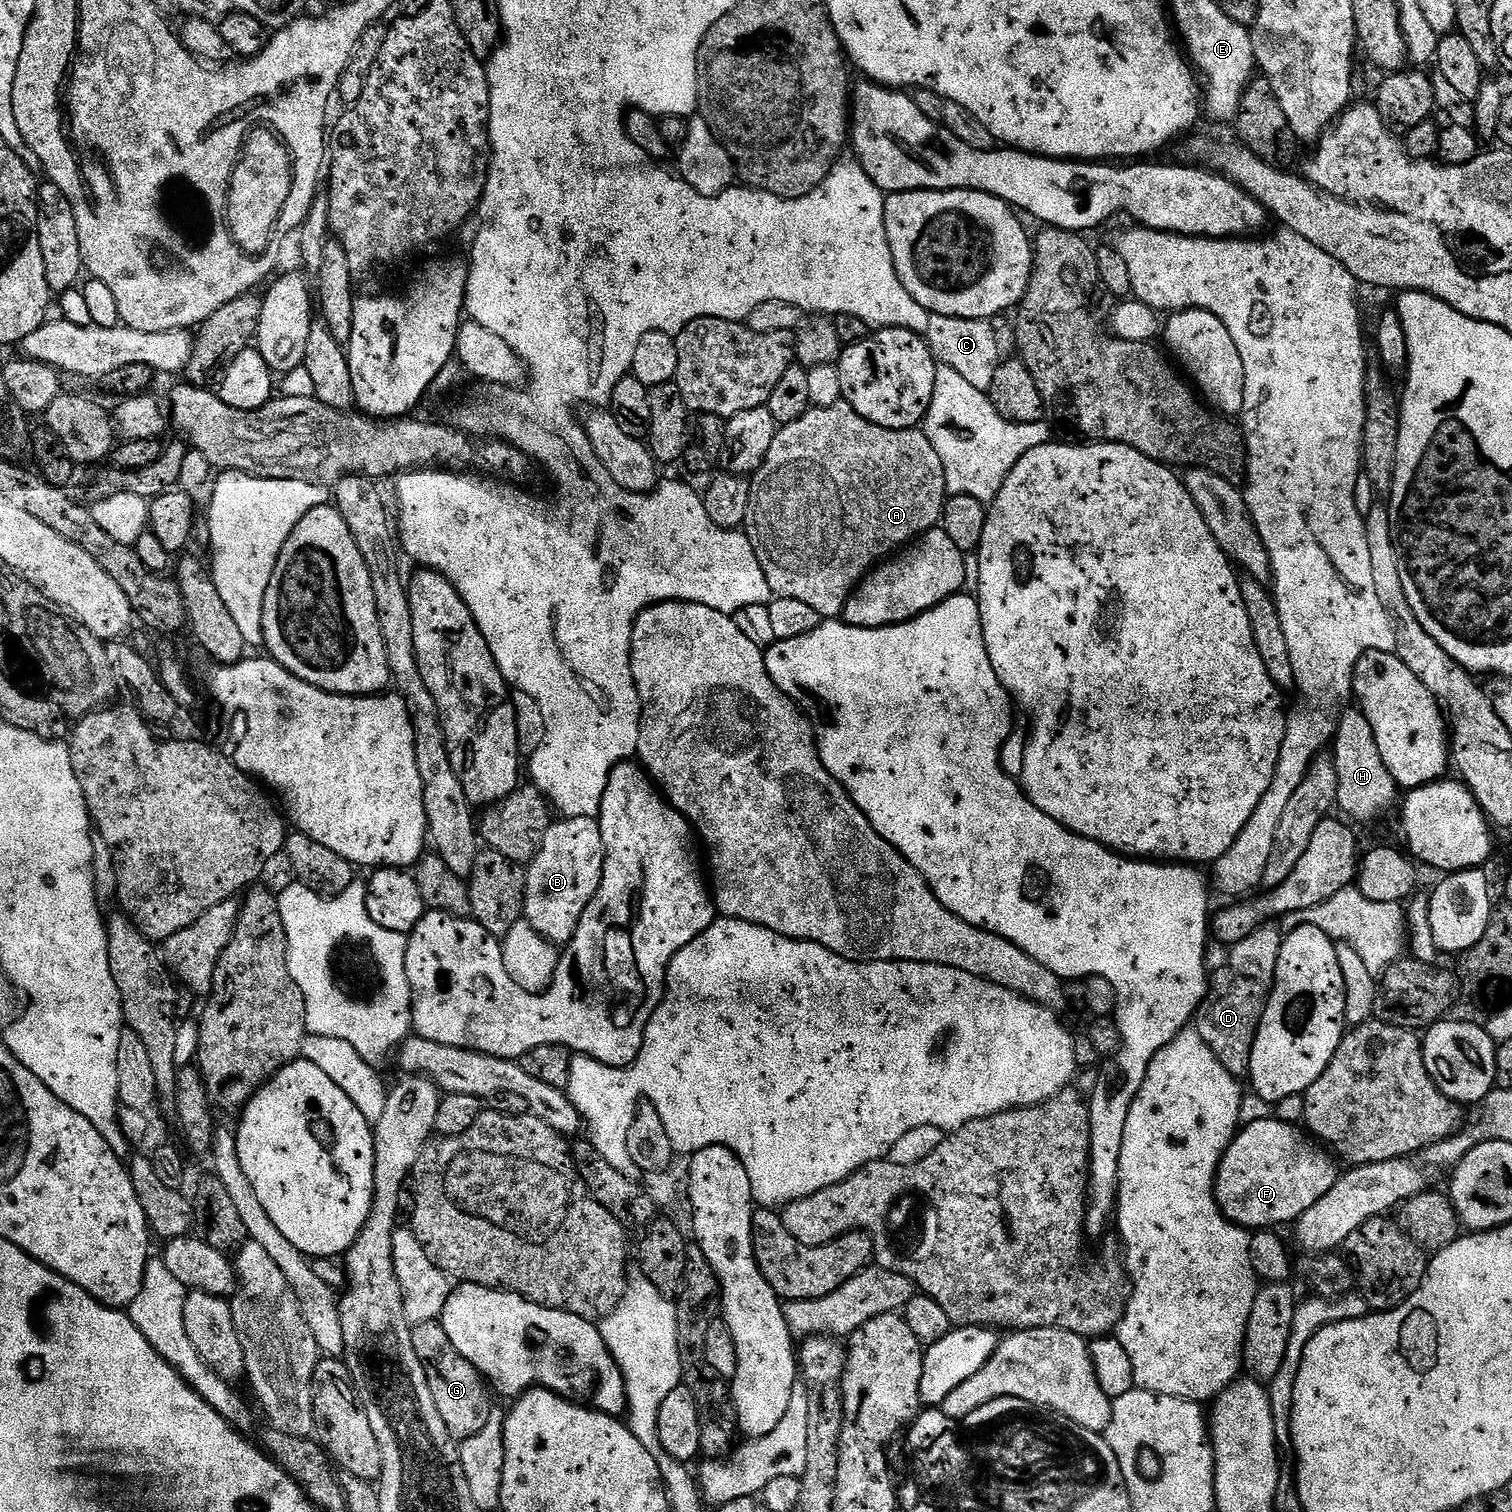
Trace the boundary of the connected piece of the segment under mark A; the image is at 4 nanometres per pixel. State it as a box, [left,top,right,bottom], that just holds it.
[744,398,948,618]

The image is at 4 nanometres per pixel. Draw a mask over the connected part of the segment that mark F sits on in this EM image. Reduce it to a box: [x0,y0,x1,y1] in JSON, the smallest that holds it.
[1216,1118,1337,1230]

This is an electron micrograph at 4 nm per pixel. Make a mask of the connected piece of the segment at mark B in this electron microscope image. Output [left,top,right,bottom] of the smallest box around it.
[523,816,604,946]

